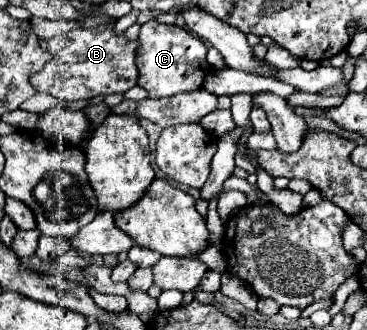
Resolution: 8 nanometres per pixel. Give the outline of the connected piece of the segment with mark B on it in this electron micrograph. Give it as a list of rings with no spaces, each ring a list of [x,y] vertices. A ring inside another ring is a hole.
[[[104,24],[100,28],[74,28],[68,30],[52,40],[40,40],[40,46],[54,56],[38,74],[30,76],[30,84],[34,86],[36,92],[46,92],[58,98],[62,104],[76,102],[76,100],[90,100],[96,96],[106,96],[106,94],[124,94],[132,86],[136,86],[138,80],[138,68],[136,68],[136,52],[138,52],[138,40],[128,40],[124,34],[118,34],[114,30],[114,24]]]

